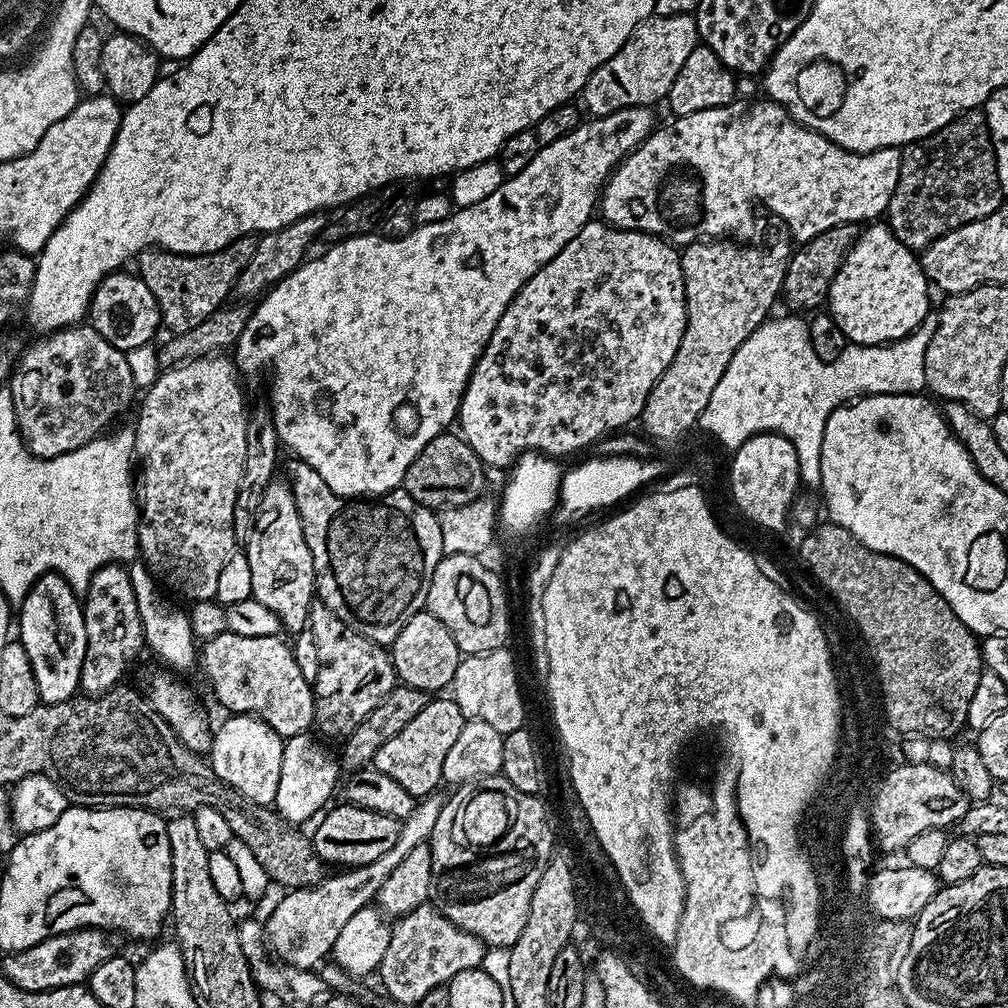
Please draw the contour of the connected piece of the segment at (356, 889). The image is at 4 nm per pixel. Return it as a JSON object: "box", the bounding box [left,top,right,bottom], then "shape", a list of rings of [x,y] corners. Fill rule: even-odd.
{"box":[266,794,445,970],"shape":[[[440,794],[417,799],[414,810],[401,823],[398,842],[394,842],[394,846],[382,854],[382,858],[374,858],[374,862],[369,864],[357,864],[351,870],[337,871],[340,872],[337,876],[329,875],[313,888],[285,891],[276,909],[266,919],[267,947],[292,967],[312,970],[327,961],[334,942],[338,942],[338,934],[342,934],[342,926],[346,926],[346,922],[350,922],[358,910],[369,907],[379,897],[382,882],[394,874],[402,858],[406,858],[414,846],[425,843],[431,837],[434,822],[438,822],[438,814],[442,814],[444,802],[445,797]]]}

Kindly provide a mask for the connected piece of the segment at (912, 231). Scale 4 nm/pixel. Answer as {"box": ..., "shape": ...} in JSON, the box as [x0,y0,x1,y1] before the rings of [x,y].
{"box":[886,110,1002,253],"shape":[[[965,110],[942,130],[904,145],[898,186],[888,203],[886,223],[902,246],[923,253],[950,230],[994,214],[1002,206],[992,135],[983,111]]]}

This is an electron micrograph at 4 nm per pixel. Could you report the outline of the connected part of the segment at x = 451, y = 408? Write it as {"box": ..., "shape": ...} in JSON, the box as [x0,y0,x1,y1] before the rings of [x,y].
{"box":[234,106,658,498],"shape":[[[648,106],[623,108],[614,114],[585,119],[570,134],[558,138],[558,142],[550,142],[546,150],[538,150],[538,154],[530,158],[528,165],[518,175],[507,177],[504,184],[498,186],[494,194],[482,198],[482,202],[456,208],[442,222],[416,226],[400,239],[373,234],[349,236],[335,241],[321,256],[313,255],[305,259],[290,275],[263,293],[259,301],[261,304],[252,308],[252,317],[246,322],[246,330],[242,330],[242,338],[238,338],[234,363],[245,377],[252,376],[263,368],[272,371],[268,396],[272,399],[270,411],[281,445],[287,451],[289,448],[295,459],[305,460],[311,468],[318,470],[318,474],[322,474],[322,479],[326,481],[326,486],[330,486],[330,490],[334,490],[334,494],[339,496],[379,498],[385,492],[399,489],[404,483],[410,462],[418,458],[422,446],[426,446],[426,442],[430,442],[430,438],[434,438],[439,432],[445,431],[451,425],[448,424],[451,420],[453,423],[457,419],[464,391],[472,377],[472,367],[490,342],[490,334],[494,334],[494,326],[498,326],[498,318],[502,318],[506,306],[510,306],[527,280],[534,278],[534,274],[538,274],[538,270],[542,270],[542,266],[546,266],[546,262],[550,262],[550,258],[554,258],[554,254],[558,254],[558,250],[562,250],[562,246],[566,246],[566,242],[570,242],[570,238],[574,238],[574,234],[578,234],[578,230],[582,230],[582,226],[593,219],[598,208],[598,193],[616,165],[657,127],[658,121],[652,117],[652,112],[653,109]]]}

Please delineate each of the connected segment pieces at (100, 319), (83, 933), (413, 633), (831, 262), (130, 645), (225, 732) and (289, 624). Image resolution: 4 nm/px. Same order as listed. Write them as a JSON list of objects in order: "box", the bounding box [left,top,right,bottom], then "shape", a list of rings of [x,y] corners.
[{"box":[90,270,162,354],"shape":[[[123,270],[110,273],[97,287],[92,296],[90,323],[93,328],[125,354],[135,353],[138,346],[146,346],[155,341],[156,331],[161,331],[162,321],[158,302],[150,294],[150,286],[139,276],[131,276]]]},{"box":[2,928,117,992],"shape":[[[75,928],[54,934],[21,952],[9,952],[3,957],[2,974],[24,992],[49,992],[55,988],[87,985],[94,970],[117,955],[117,937],[102,928]]]},{"box":[390,610,462,694],"shape":[[[427,610],[414,614],[414,618],[402,626],[402,634],[398,634],[390,645],[390,655],[397,681],[429,694],[443,693],[440,691],[451,685],[462,659],[454,634],[450,634],[450,630],[446,630],[446,626],[442,626],[442,622],[438,622],[438,618]]]},{"box":[782,224,862,314],"shape":[[[839,224],[838,226],[830,226],[830,230],[822,230],[822,234],[814,234],[814,238],[803,241],[788,257],[788,265],[784,271],[784,286],[782,289],[782,304],[784,300],[785,309],[791,310],[796,314],[812,314],[817,311],[816,308],[825,303],[828,299],[828,291],[834,282],[834,274],[838,274],[838,270],[842,266],[842,262],[846,258],[846,254],[852,248],[862,231],[860,224]]]},{"box":[80,564,145,694],"shape":[[[107,564],[102,566],[94,574],[88,591],[82,600],[84,610],[84,661],[82,662],[82,674],[80,675],[80,688],[88,694],[108,692],[121,683],[120,680],[128,672],[128,664],[136,660],[140,651],[145,651],[143,622],[139,616],[138,602],[135,598],[137,585],[132,584],[132,576],[129,569],[123,564]]]},{"box":[148,674,284,805],"shape":[[[162,674],[150,682],[148,697],[152,705],[190,750],[207,753],[212,744],[210,763],[219,780],[234,786],[246,798],[259,804],[271,805],[278,794],[278,774],[282,774],[284,740],[264,720],[257,716],[232,714],[216,732],[212,740],[208,720],[196,700],[195,694],[172,676]]]},{"box":[246,479,317,634],"shape":[[[273,479],[262,494],[254,513],[252,530],[246,537],[246,555],[250,562],[252,598],[278,616],[285,633],[299,634],[307,629],[308,615],[317,595],[316,571],[310,546],[306,546],[294,494],[291,487],[281,480]]]}]

